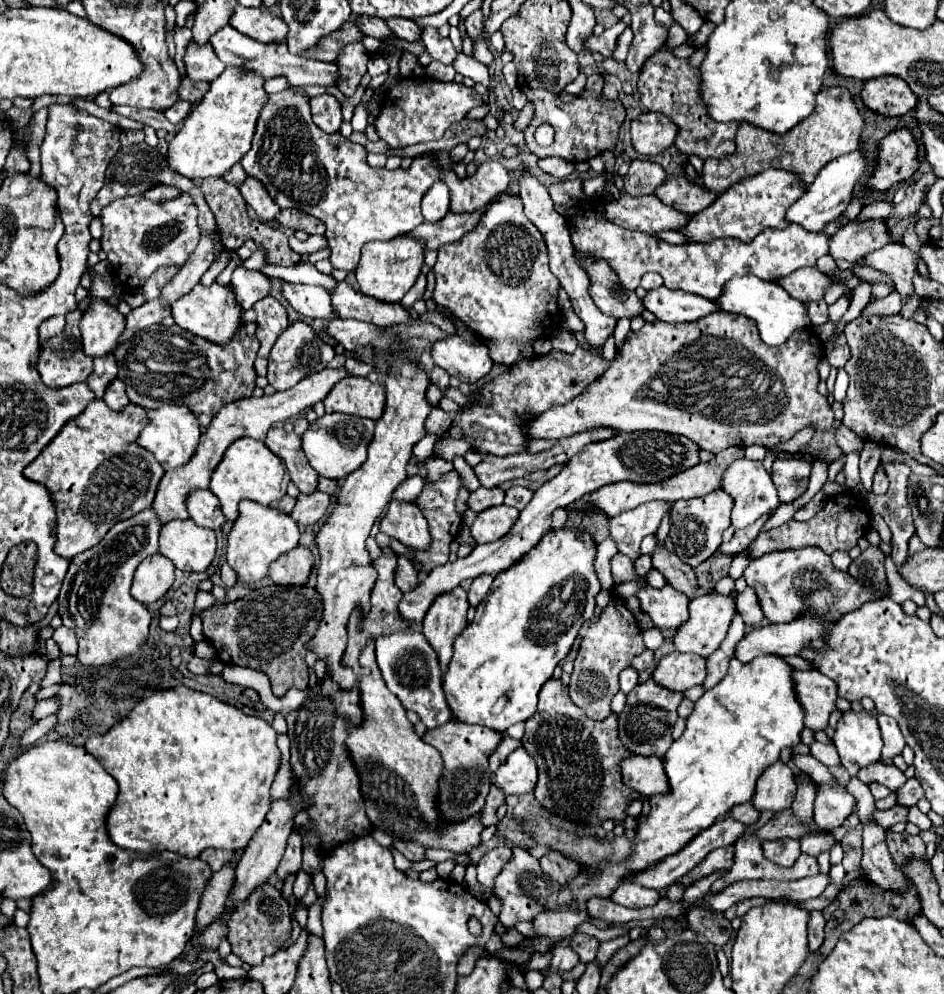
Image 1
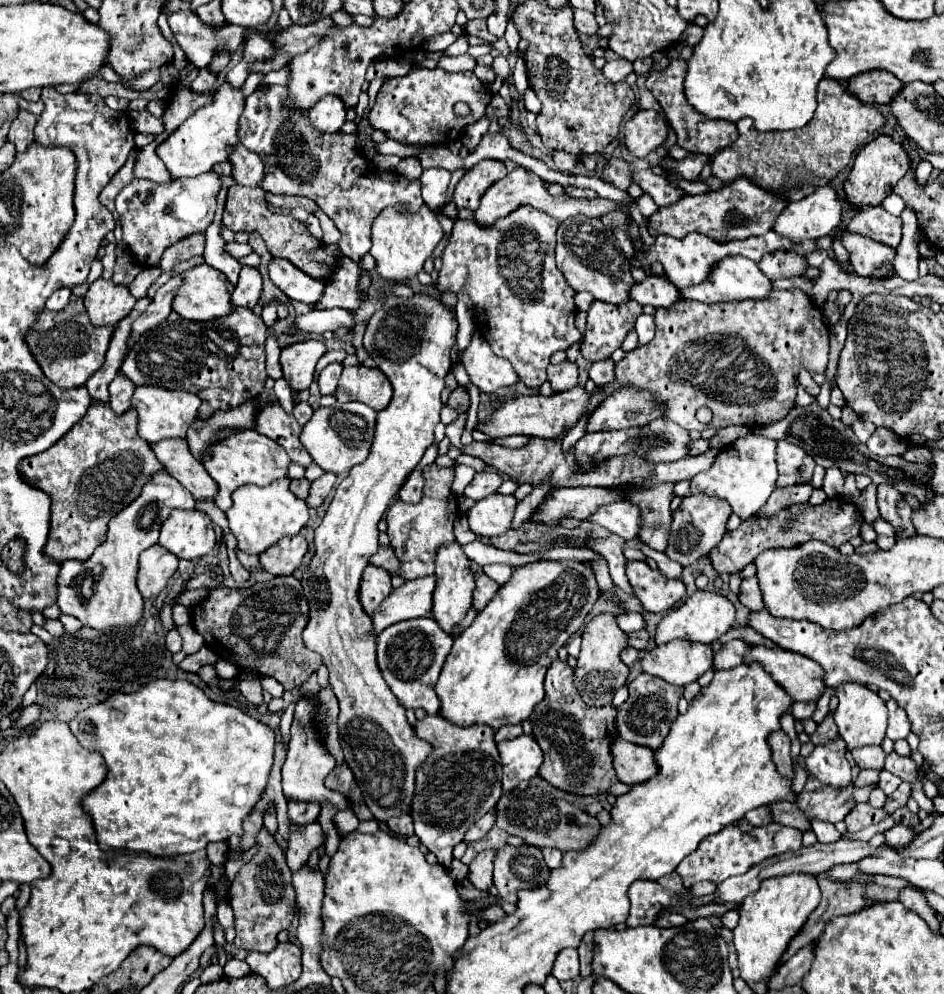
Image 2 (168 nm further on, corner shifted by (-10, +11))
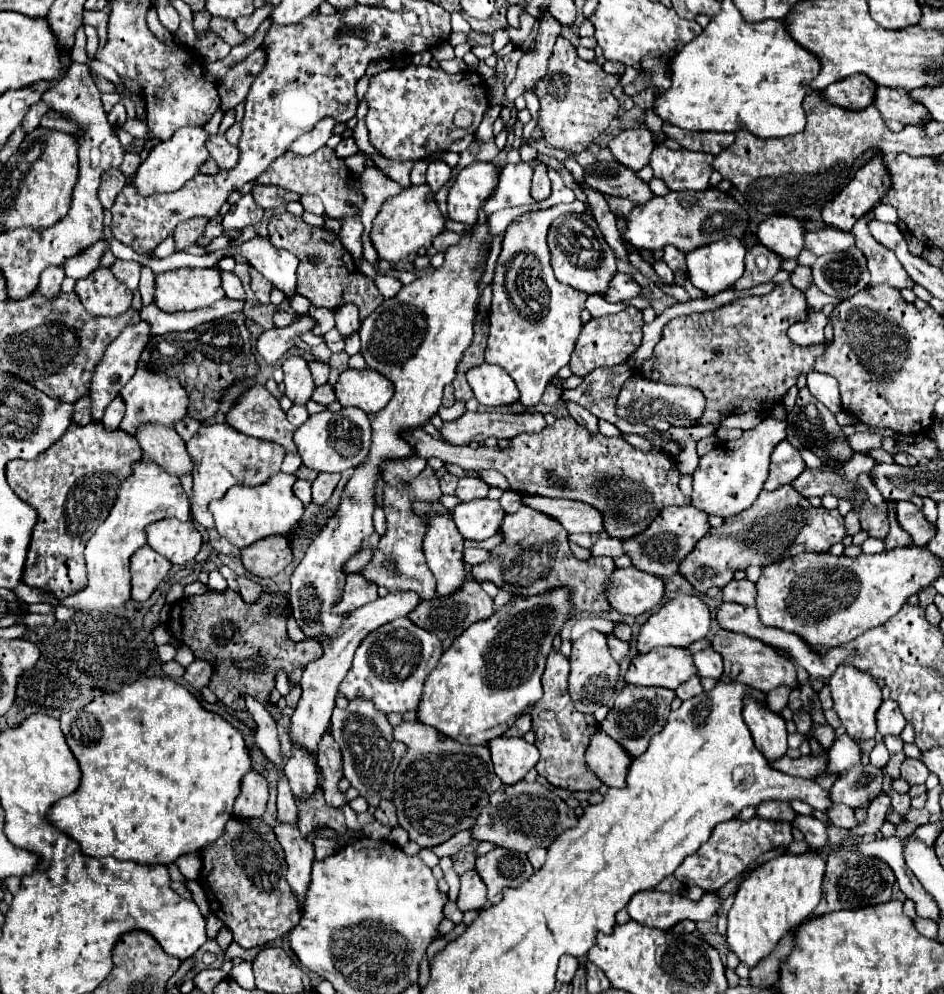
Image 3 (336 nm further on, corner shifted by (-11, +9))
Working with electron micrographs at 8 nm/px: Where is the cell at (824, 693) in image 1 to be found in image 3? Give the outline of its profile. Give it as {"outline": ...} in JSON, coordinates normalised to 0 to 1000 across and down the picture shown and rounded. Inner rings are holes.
{"outline":[[[764,633],[762,637],[757,637],[753,641],[753,651],[762,659],[766,659],[766,681],[768,683],[789,687],[789,689],[800,691],[804,695],[817,695],[817,693],[821,693],[825,689],[844,691],[844,677],[842,677],[840,667],[836,663],[823,659],[815,649],[810,649],[804,643]]]}

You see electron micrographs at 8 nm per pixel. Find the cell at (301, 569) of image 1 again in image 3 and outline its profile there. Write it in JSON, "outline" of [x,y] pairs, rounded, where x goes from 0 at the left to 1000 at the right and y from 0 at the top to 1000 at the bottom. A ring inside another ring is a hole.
{"outline":[[[302,540],[274,542],[262,552],[255,552],[257,570],[272,580],[291,580],[308,566],[308,550]]]}

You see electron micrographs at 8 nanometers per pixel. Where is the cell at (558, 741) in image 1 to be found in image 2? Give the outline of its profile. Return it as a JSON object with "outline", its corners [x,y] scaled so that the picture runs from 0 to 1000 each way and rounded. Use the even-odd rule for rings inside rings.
{"outline":[[[587,665],[578,677],[576,685],[578,701],[566,711],[561,727],[566,731],[566,743],[570,745],[576,768],[572,772],[572,782],[585,792],[608,798],[608,800],[638,800],[655,788],[648,772],[646,749],[655,741],[653,733],[653,711],[625,711],[617,705],[608,691],[606,673],[602,667]]]}

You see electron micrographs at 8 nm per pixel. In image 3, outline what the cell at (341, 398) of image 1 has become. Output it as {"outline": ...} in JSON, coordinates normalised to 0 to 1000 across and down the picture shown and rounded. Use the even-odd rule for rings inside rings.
{"outline":[[[393,371],[363,373],[353,391],[363,409],[378,409],[389,418],[404,413],[417,397],[415,384]]]}

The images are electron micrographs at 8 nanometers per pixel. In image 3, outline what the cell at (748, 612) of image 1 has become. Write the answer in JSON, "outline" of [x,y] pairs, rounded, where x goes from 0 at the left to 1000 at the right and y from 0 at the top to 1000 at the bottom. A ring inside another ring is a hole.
{"outline":[[[774,582],[774,587],[766,591],[766,605],[776,605],[776,607],[800,611],[800,601],[802,601],[800,587],[796,587],[793,582],[785,582],[785,585]]]}

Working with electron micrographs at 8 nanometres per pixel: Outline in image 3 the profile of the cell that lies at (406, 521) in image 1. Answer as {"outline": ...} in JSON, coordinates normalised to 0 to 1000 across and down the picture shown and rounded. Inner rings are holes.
{"outline":[[[438,458],[435,462],[416,462],[414,466],[406,466],[404,482],[412,488],[427,488],[429,484],[442,480],[450,472],[452,464]]]}

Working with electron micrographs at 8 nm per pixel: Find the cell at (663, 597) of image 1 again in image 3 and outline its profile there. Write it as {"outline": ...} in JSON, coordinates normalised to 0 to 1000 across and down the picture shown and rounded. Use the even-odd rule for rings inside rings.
{"outline":[[[662,570],[647,576],[641,595],[647,613],[660,619],[679,619],[698,609],[704,591],[698,580]]]}

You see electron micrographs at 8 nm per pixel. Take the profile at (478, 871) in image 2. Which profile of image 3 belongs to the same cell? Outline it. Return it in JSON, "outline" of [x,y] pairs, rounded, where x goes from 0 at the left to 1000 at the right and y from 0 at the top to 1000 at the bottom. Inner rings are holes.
{"outline":[[[497,874],[493,880],[488,880],[488,894],[484,902],[484,912],[488,916],[507,916],[516,908],[516,892],[503,878],[503,874]]]}

